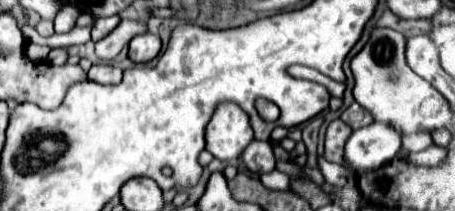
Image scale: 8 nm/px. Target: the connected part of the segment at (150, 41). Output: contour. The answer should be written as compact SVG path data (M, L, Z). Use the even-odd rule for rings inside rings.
M152 33L136 35L130 41L128 57L134 63L150 63L158 53L160 53L160 39L156 35L152 35Z

